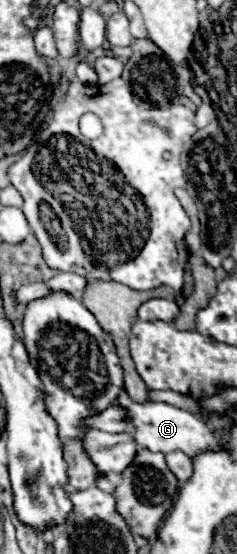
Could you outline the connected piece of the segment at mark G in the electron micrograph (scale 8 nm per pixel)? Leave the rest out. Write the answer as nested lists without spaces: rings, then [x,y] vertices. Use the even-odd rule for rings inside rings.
[[[130,402],[126,404],[126,420],[134,426],[134,440],[140,448],[148,448],[152,452],[172,452],[172,450],[182,450],[188,456],[196,456],[206,450],[216,450],[220,446],[220,440],[216,434],[192,412],[174,408],[170,404],[160,404],[160,402]]]

